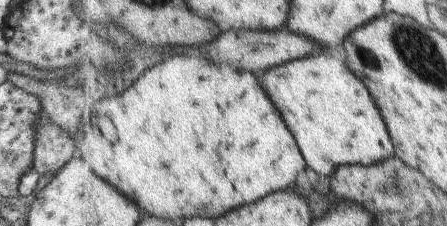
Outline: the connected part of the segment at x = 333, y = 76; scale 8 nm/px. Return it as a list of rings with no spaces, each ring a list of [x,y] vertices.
[[[328,50],[319,51],[319,57],[307,57],[301,61],[293,61],[291,65],[281,65],[279,69],[271,69],[271,73],[263,73],[263,85],[267,85],[267,93],[271,93],[271,99],[275,105],[279,105],[279,111],[283,113],[283,119],[287,125],[291,125],[291,133],[295,133],[295,139],[299,141],[299,147],[303,149],[303,157],[307,159],[308,167],[314,169],[320,176],[333,176],[338,168],[350,166],[353,164],[372,166],[380,161],[389,159],[395,155],[392,137],[389,137],[390,131],[386,126],[385,118],[382,116],[381,109],[375,101],[370,89],[367,89],[366,83],[347,65],[347,61],[339,59],[337,55],[331,55]]]

